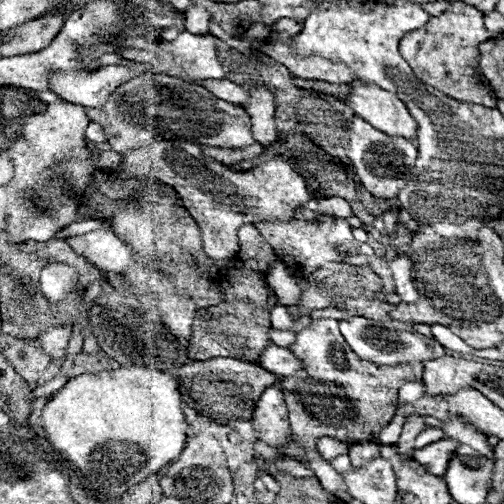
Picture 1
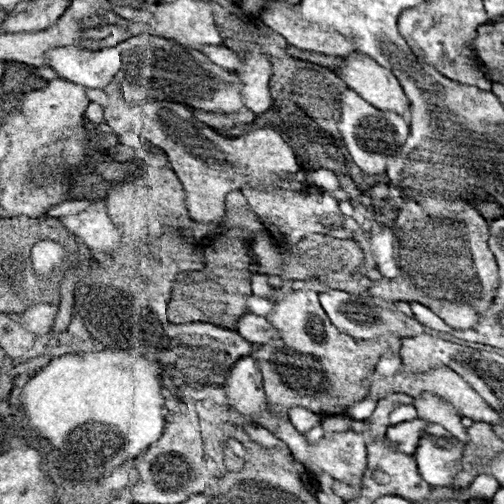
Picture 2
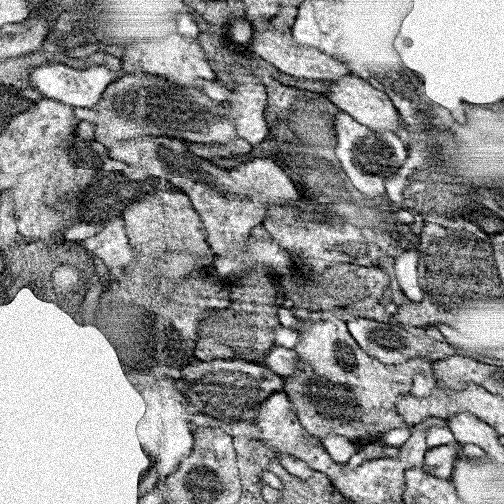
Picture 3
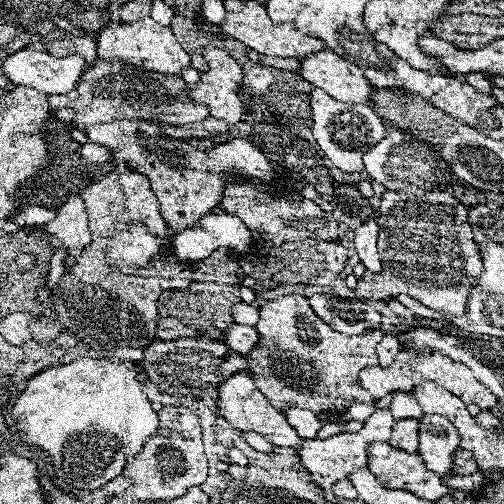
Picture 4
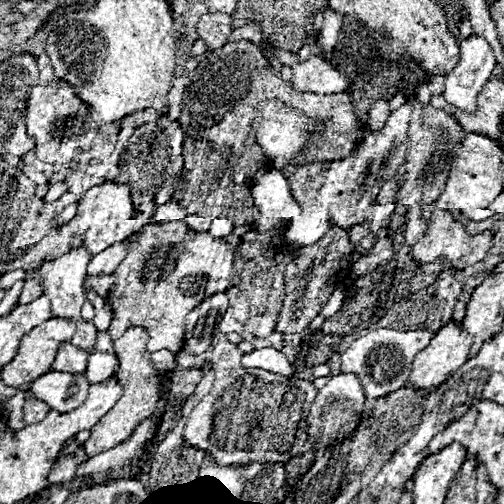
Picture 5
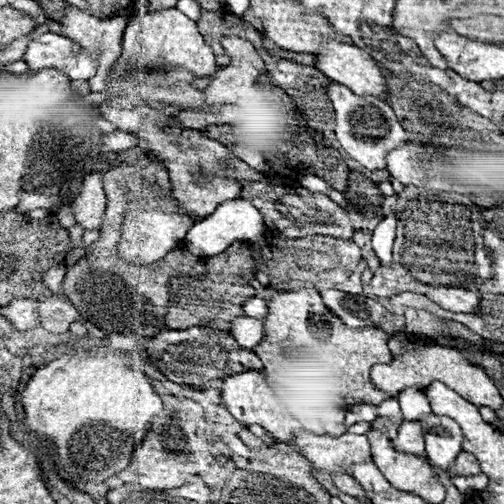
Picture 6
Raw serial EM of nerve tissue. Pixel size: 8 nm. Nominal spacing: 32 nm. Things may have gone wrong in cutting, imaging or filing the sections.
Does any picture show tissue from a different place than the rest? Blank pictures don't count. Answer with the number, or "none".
none

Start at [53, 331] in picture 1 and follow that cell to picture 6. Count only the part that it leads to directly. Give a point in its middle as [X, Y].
[21, 312]

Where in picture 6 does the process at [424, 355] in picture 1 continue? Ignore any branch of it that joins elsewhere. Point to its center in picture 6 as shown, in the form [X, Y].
[358, 311]

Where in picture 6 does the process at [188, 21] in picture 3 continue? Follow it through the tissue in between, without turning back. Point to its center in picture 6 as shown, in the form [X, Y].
[186, 5]

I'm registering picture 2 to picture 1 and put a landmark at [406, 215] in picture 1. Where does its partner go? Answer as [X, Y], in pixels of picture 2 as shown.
[394, 192]

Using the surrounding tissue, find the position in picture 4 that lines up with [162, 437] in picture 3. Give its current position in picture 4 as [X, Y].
[129, 419]

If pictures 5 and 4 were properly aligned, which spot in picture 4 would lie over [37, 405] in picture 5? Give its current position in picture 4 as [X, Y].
[454, 461]

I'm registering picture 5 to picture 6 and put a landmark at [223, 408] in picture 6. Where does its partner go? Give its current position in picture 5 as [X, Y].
[99, 179]

